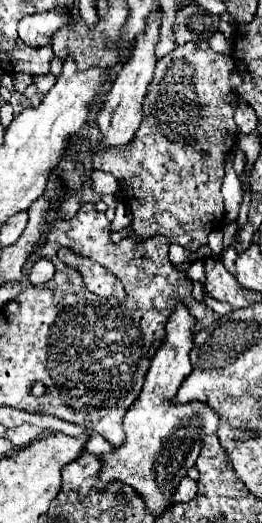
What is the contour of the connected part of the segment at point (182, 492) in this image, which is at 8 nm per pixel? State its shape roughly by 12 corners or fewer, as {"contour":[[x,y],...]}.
{"contour":[[181,480],[173,502],[189,502],[197,494],[197,482]]}

